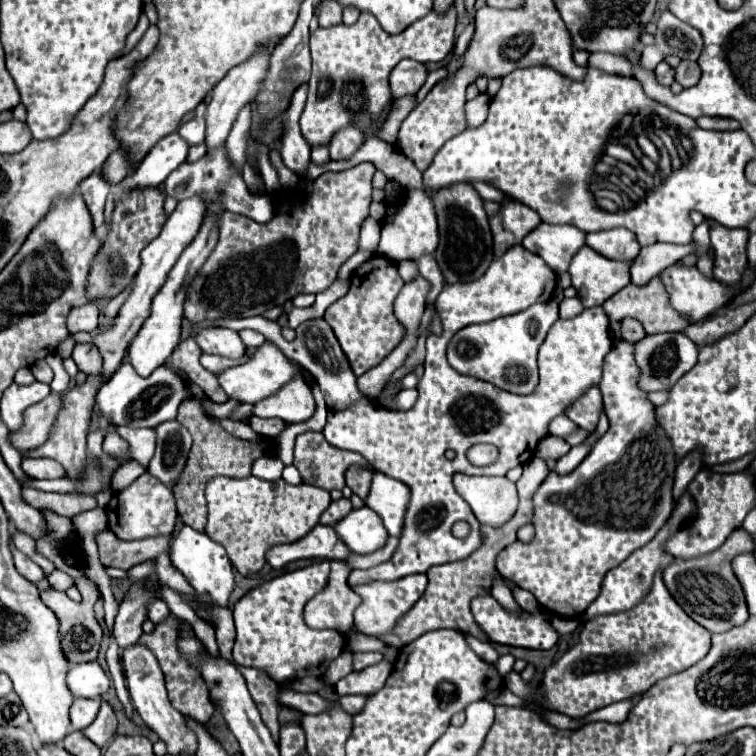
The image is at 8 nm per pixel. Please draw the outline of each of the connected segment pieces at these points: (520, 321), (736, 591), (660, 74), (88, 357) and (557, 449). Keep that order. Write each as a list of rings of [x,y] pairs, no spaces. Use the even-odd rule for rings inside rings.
[[[549,300],[535,303],[524,312],[506,318],[496,318],[492,322],[466,326],[452,336],[448,344],[448,362],[460,374],[480,378],[484,382],[494,384],[496,388],[514,394],[530,394],[530,390],[538,386],[538,366],[536,366],[538,348],[558,319],[559,304]]]
[[[743,528],[734,530],[724,542],[724,544],[704,556],[704,558],[696,558],[696,560],[676,560],[676,564],[672,564],[672,568],[668,568],[668,572],[662,574],[664,584],[668,588],[668,592],[674,596],[674,600],[684,608],[684,612],[688,616],[692,616],[700,626],[704,626],[710,632],[726,632],[734,626],[744,624],[744,620],[748,620],[748,608],[746,608],[746,600],[742,594],[742,588],[732,572],[732,559],[739,553],[743,553],[744,549],[751,549],[751,535]],[[718,586],[726,586],[728,592],[734,594],[734,602],[730,600],[722,600],[722,604],[718,602],[716,594],[722,594]]]
[[[660,62],[654,70],[654,76],[656,80],[662,84],[662,86],[670,86],[674,82],[674,70],[666,64],[666,62]]]
[[[76,344],[72,358],[86,376],[96,376],[102,370],[102,354],[94,344]]]
[[[546,436],[544,440],[540,440],[538,448],[536,448],[536,456],[542,458],[542,460],[560,460],[564,454],[568,454],[570,450],[570,444],[564,440],[564,438],[558,438],[558,436]]]

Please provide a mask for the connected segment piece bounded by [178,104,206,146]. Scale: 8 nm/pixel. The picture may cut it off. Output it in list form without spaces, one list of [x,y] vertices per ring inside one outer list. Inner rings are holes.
[[[200,104],[196,108],[196,116],[190,120],[190,122],[184,122],[180,126],[180,134],[182,138],[188,142],[188,146],[198,146],[204,142],[204,132],[206,132],[206,124],[204,124],[204,112],[206,112],[206,106]]]

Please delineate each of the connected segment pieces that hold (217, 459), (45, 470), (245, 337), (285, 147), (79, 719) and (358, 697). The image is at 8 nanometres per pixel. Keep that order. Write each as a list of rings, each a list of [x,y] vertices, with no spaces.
[[[188,396],[180,408],[178,408],[178,418],[176,418],[184,428],[188,428],[188,432],[192,434],[192,450],[188,454],[188,464],[184,470],[182,480],[176,484],[174,498],[176,498],[176,506],[178,506],[178,514],[182,516],[184,524],[192,526],[194,530],[204,532],[206,528],[206,484],[212,478],[218,476],[228,476],[228,478],[248,478],[252,472],[252,464],[254,460],[262,458],[262,456],[272,456],[276,444],[270,442],[268,438],[262,438],[260,442],[250,442],[250,440],[242,440],[238,436],[232,436],[230,432],[226,432],[204,408],[204,402],[196,396]]]
[[[22,458],[22,470],[30,478],[64,478],[64,468],[50,458]]]
[[[240,330],[240,338],[246,346],[260,346],[264,342],[264,336],[256,330]]]
[[[302,84],[292,94],[290,108],[284,114],[284,138],[282,138],[282,148],[280,148],[280,156],[284,164],[292,172],[296,172],[300,178],[306,176],[308,166],[310,166],[310,148],[298,126],[298,118],[304,108],[306,96],[308,96],[308,84]]]
[[[76,698],[70,708],[70,720],[74,730],[84,730],[90,726],[98,714],[100,700],[88,700],[88,698]]]
[[[346,694],[346,696],[340,696],[340,706],[342,706],[342,710],[346,710],[348,714],[354,716],[364,708],[366,700],[368,700],[368,696],[362,696],[362,694]]]

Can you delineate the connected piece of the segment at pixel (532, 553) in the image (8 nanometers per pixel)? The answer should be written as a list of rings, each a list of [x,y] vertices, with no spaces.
[[[618,340],[604,358],[600,392],[604,396],[604,410],[610,420],[608,432],[594,442],[590,454],[574,472],[566,476],[556,472],[548,474],[544,484],[536,490],[534,500],[536,538],[530,544],[510,544],[504,548],[504,552],[500,552],[496,560],[496,568],[504,578],[510,578],[520,588],[530,590],[542,608],[564,618],[580,616],[578,612],[584,612],[588,604],[598,596],[604,572],[618,566],[636,548],[648,544],[648,540],[652,540],[652,536],[656,536],[656,532],[666,524],[674,508],[672,488],[678,458],[672,440],[666,436],[656,418],[656,406],[648,400],[648,392],[638,386],[642,372],[634,360],[634,346],[634,342]]]

